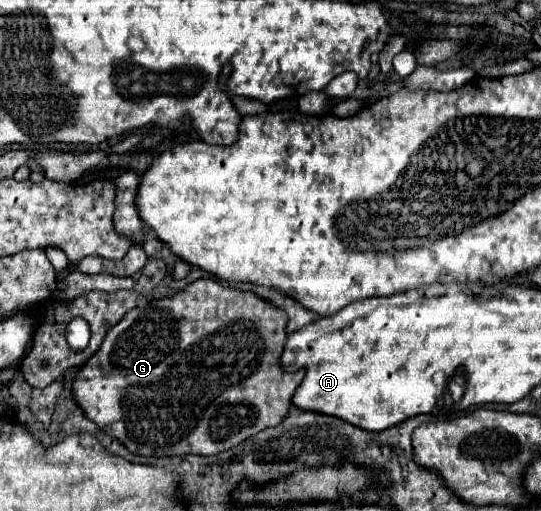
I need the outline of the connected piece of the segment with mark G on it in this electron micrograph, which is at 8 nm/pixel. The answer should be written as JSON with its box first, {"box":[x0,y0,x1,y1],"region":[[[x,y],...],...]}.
{"box":[72,279,304,457],"region":[[[196,279],[172,297],[130,309],[106,333],[94,357],[78,371],[72,389],[74,401],[90,421],[138,455],[174,457],[228,451],[244,439],[276,427],[294,407],[292,397],[304,375],[288,375],[280,365],[288,337],[286,325],[286,311],[268,299],[252,291],[222,287],[214,279]]]}

